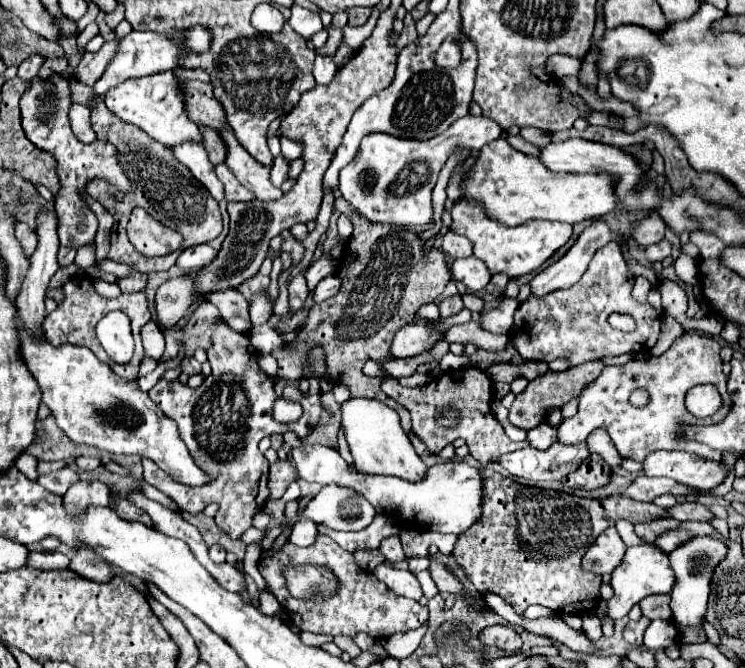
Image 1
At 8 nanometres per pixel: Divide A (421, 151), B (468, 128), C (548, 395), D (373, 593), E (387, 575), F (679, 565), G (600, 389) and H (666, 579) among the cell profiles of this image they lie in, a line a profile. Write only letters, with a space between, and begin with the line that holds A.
A B
C
D
E
F
G
H

